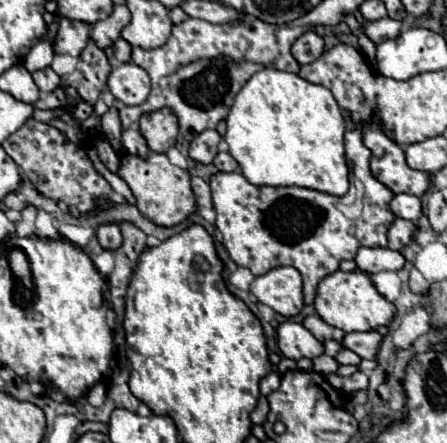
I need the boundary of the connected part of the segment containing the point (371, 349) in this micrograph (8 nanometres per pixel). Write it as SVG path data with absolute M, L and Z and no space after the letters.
M351 332L343 338L343 346L357 352L361 358L375 358L381 346L383 334L379 332Z

